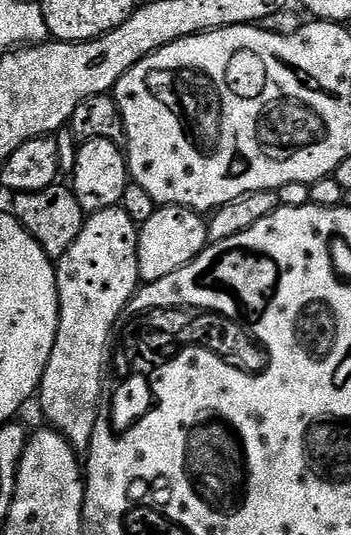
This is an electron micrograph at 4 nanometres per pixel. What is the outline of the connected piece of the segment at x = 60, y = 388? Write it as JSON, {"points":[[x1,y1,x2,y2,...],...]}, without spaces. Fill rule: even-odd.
{"points":[[121,205,116,206,116,207,109,207,108,209,104,209,103,211,95,211,93,214,89,216,83,222,82,228,80,229,80,237,76,237,76,241,72,241,72,249,68,249,68,253,64,253,61,255,61,257,56,260,56,270,58,272,58,332,56,333,56,341,52,345,52,357,48,357,48,365,44,369,44,377,42,378,42,386,38,388,38,393,36,396,37,402,42,402,42,411,44,414,46,414,46,419,51,428,55,431,59,431,61,435,63,435,66,440,74,446,74,450,79,452,79,453,86,453,89,452,90,450,90,442,92,441,92,433,96,429,96,421,98,420,98,406,102,403,102,389,104,386,104,380,107,378,106,375,106,351,108,355,108,348,111,346,112,343,112,336,117,328,118,321,119,319,122,318,122,313,125,311,127,305,130,303,131,299,134,298,134,293,135,291,138,290,140,286,140,280,138,277,138,229,139,229,139,224,134,223,132,221,132,217,128,217,128,213,124,208,122,208]]}

